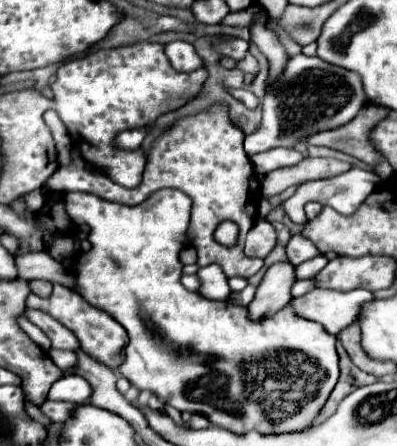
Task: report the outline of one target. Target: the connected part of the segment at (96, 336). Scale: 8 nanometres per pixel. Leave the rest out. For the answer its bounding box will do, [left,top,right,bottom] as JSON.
[27,284,127,370]

